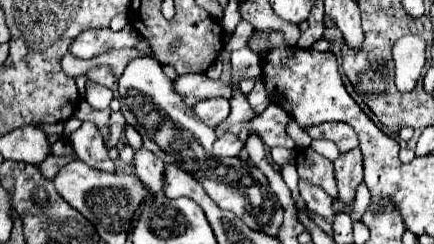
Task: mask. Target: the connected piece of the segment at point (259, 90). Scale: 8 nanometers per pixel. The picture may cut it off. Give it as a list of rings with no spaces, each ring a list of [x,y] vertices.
[[[261,77],[255,81],[255,87],[247,95],[247,99],[249,99],[249,103],[251,103],[251,107],[253,107],[255,113],[263,113],[267,109],[267,105],[271,103],[271,99],[269,99],[269,95],[265,91],[265,85],[263,85],[263,79]]]

